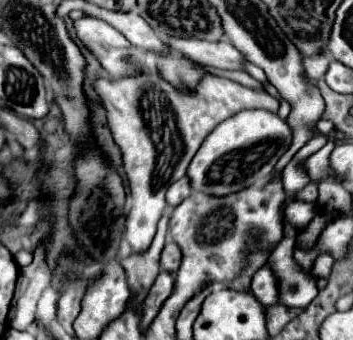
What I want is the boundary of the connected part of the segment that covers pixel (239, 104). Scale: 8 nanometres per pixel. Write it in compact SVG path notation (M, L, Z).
M156 68L144 70L138 76L124 80L102 78L96 82L96 92L108 112L108 126L116 144L122 150L124 170L130 180L132 208L126 224L126 240L134 254L146 252L156 234L156 224L166 206L168 186L186 176L192 156L200 148L202 140L232 114L248 108L264 108L278 112L278 100L268 92L244 88L228 78L206 76L194 96L182 96L168 82L164 82Z

